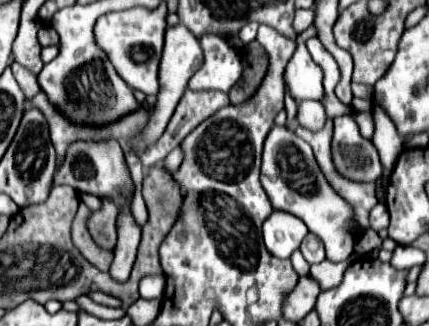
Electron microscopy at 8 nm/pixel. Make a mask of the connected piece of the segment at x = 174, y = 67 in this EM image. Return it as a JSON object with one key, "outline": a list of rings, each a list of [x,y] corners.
{"outline":[[[181,23],[177,27],[167,27],[163,57],[161,57],[161,63],[159,63],[159,87],[161,87],[161,91],[157,93],[157,103],[151,107],[145,127],[129,143],[131,151],[135,155],[139,155],[141,151],[149,149],[163,135],[163,131],[165,131],[165,127],[167,127],[167,123],[169,123],[169,119],[171,119],[181,95],[187,89],[189,79],[201,67],[201,63],[203,63],[203,49],[199,45],[199,39],[195,35],[191,35],[191,31],[187,27],[183,27]]]}

